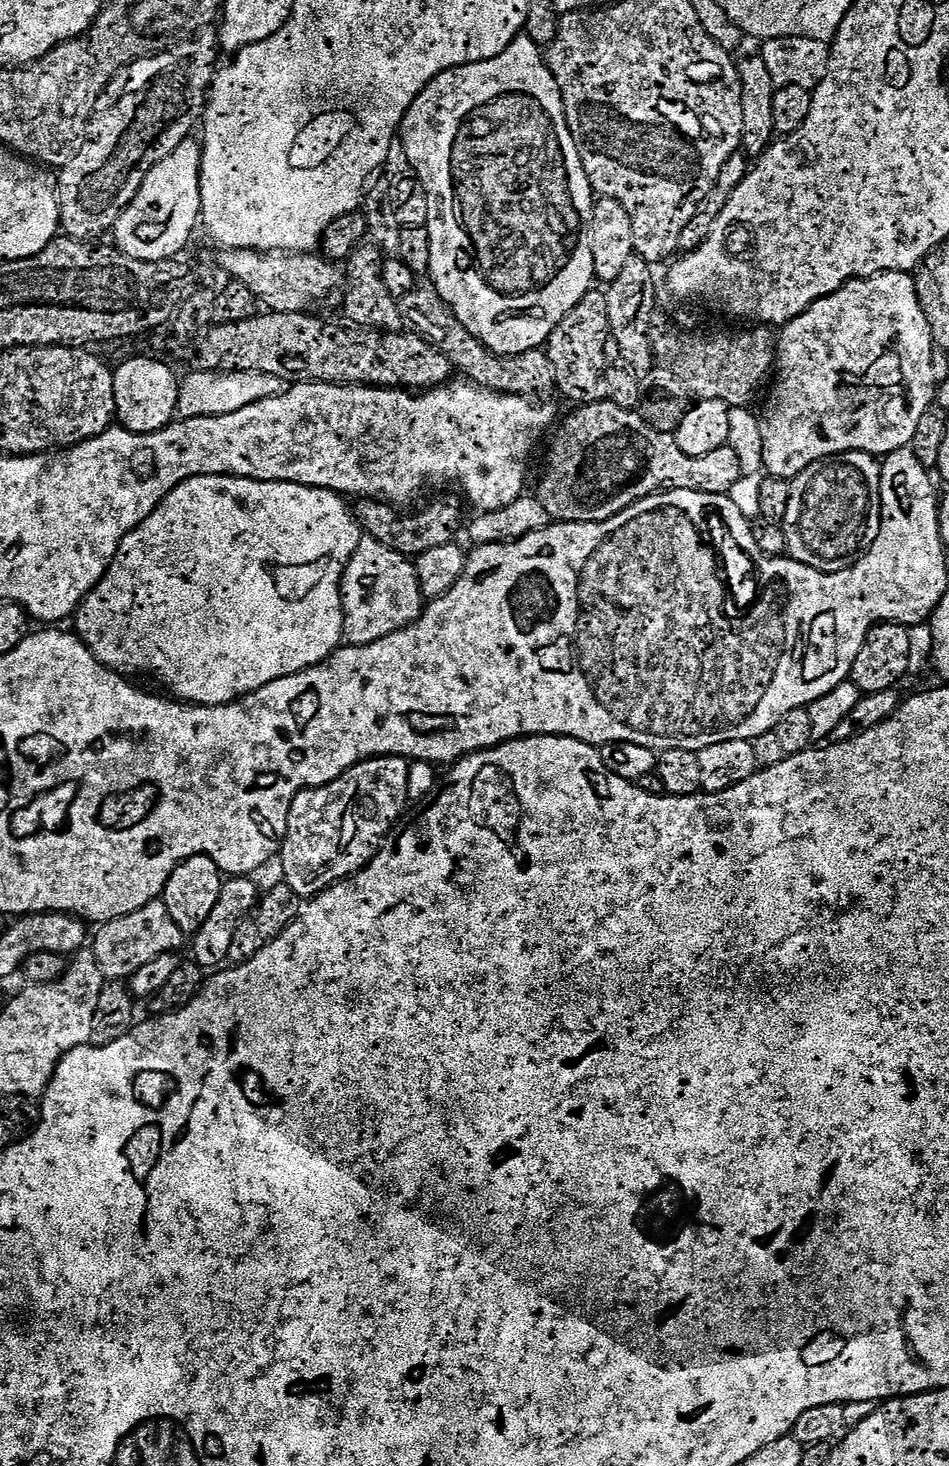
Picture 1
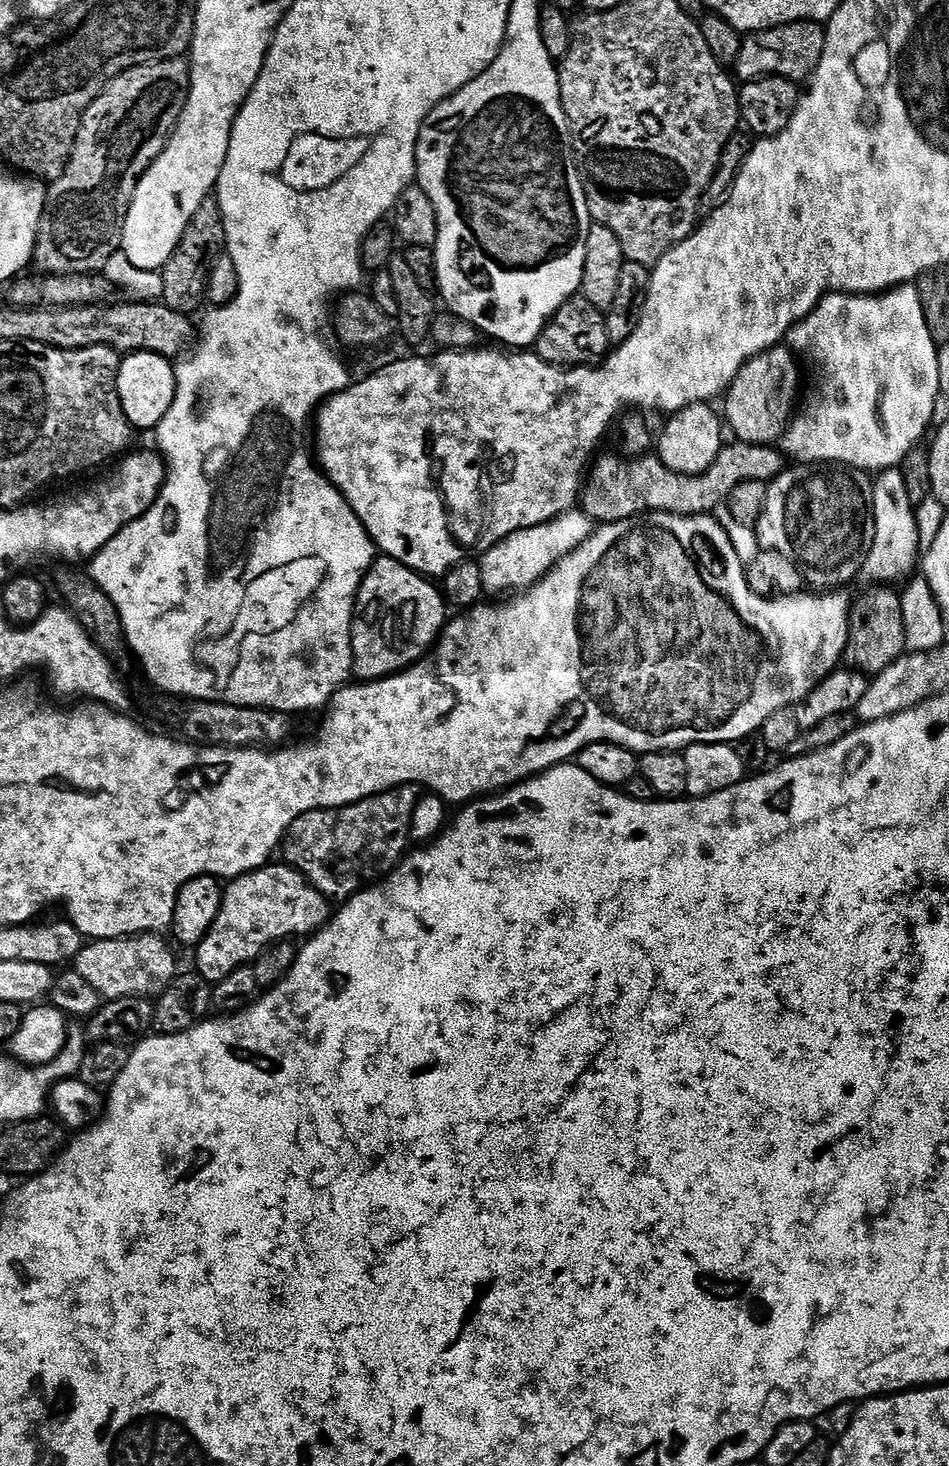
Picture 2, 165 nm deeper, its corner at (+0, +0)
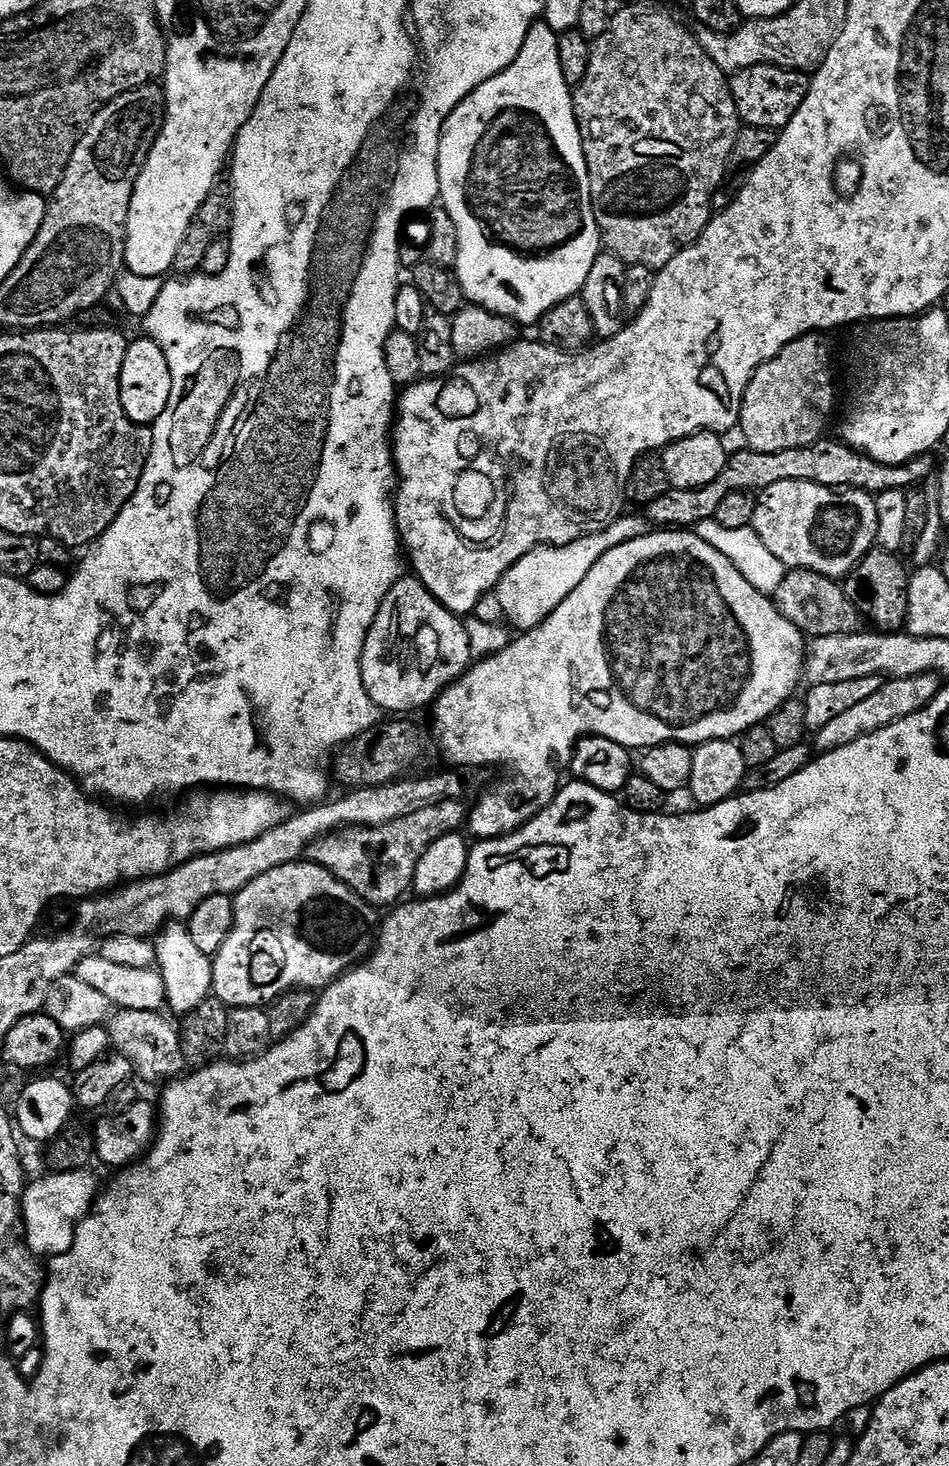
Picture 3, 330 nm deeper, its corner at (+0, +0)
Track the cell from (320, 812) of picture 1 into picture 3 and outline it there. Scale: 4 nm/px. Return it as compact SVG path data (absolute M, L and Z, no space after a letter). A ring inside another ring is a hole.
M443 800L414 810L412 814L406 814L394 822L386 822L373 828L341 828L338 832L321 836L312 845L311 859L337 876L365 905L395 906L409 895L413 887L415 867L427 848L443 835L459 833L465 827L469 809L463 808L464 806L458 800Z

